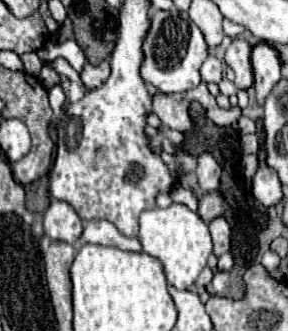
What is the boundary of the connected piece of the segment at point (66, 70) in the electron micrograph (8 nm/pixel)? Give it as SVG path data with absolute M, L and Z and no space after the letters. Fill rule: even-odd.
M63 57L55 59L51 65L53 65L53 69L55 69L59 75L63 75L63 77L67 77L69 81L77 83L77 85L83 89L83 93L87 93L87 91L89 91L89 89L87 89L87 87L81 83L81 77L79 77L79 73L77 73L77 71L75 71L75 69L73 69L73 67L71 67L71 65L69 65L69 63L63 59Z

